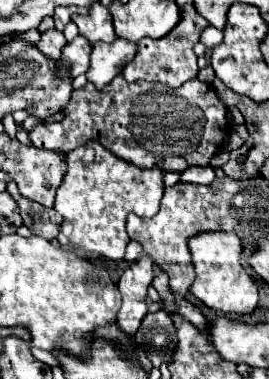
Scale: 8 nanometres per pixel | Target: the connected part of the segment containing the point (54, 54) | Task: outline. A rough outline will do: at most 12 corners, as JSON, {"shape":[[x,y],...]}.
{"shape":[[47,30],[35,48],[51,60],[59,60],[67,44],[63,32]]}

